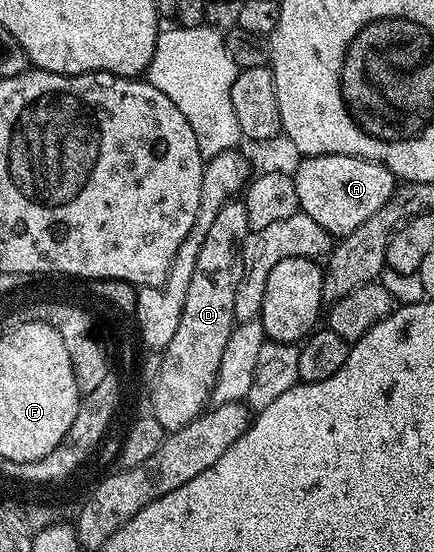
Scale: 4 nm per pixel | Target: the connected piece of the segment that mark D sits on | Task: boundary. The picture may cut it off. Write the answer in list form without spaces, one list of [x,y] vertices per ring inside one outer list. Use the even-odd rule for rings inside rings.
[[[241,201],[221,205],[205,241],[201,253],[197,253],[197,265],[189,280],[189,293],[185,297],[185,309],[181,309],[181,325],[173,333],[173,341],[162,352],[161,373],[156,377],[151,391],[150,414],[170,433],[189,425],[212,402],[212,391],[217,381],[218,369],[224,356],[229,335],[237,326],[233,313],[233,300],[237,298],[237,285],[243,279],[243,253],[241,245],[246,241],[251,226],[249,213]]]

